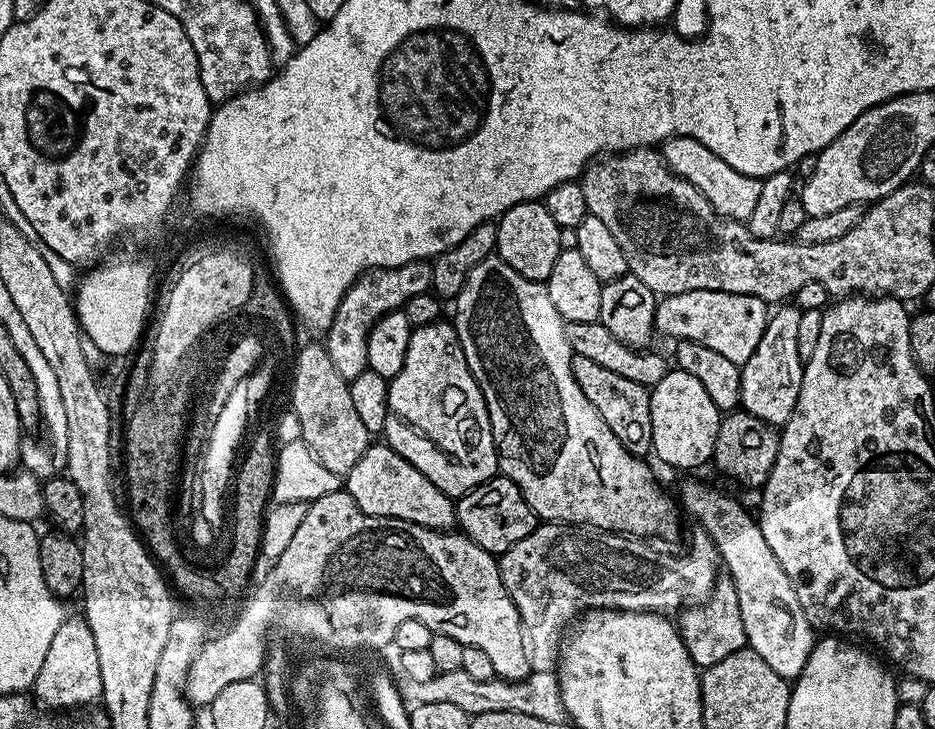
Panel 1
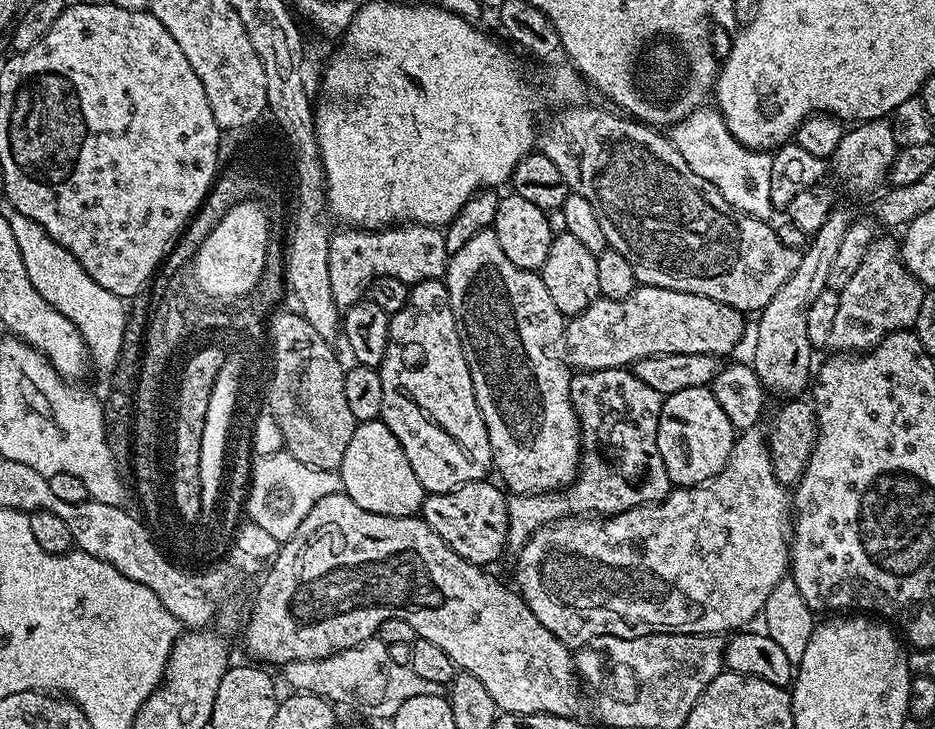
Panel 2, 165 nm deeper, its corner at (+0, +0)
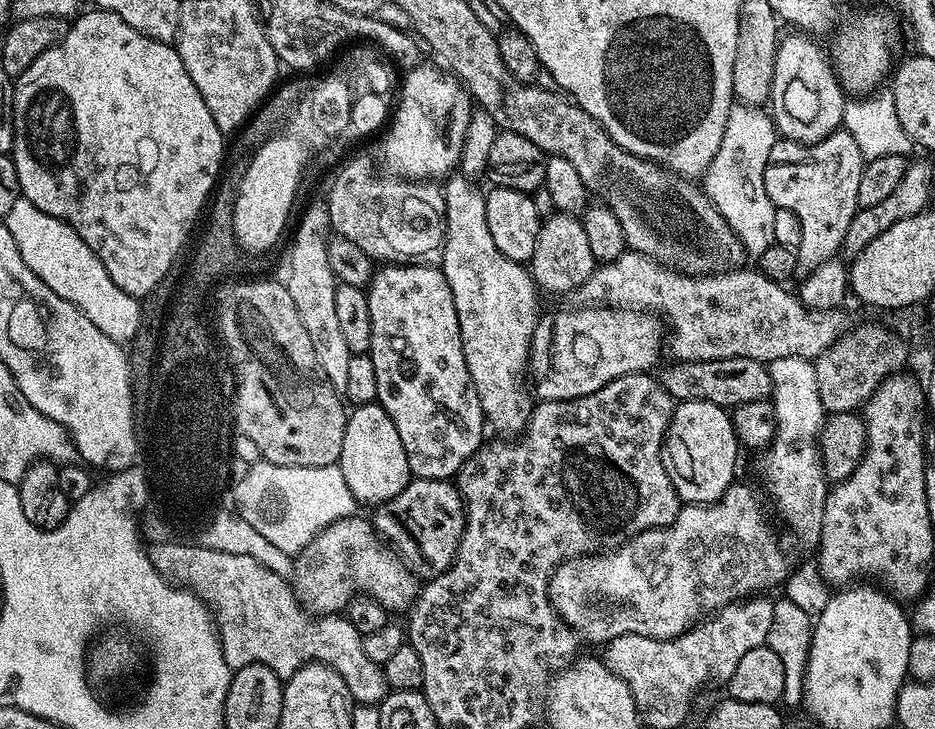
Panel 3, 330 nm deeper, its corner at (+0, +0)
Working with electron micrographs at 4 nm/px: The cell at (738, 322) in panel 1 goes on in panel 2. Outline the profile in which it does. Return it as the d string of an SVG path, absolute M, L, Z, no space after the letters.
M646 284L636 287L625 300L605 300L601 298L595 300L585 312L579 312L576 316L571 317L571 319L567 321L564 330L564 351L569 365L571 365L573 369L582 372L610 370L611 368L628 368L635 364L637 360L650 358L651 356L661 356L662 354L710 354L711 356L724 358L727 357L727 352L732 352L739 346L740 339L744 336L744 320L746 320L745 313L739 312L736 308L726 306L722 302L714 302L714 298L702 298L698 294L686 294L678 290L666 290L665 288Z

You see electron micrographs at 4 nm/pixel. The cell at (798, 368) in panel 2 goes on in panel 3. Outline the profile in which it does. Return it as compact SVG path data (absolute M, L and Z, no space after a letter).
M837 130L817 144L799 144L797 141L780 138L770 150L764 175L766 194L770 194L770 202L776 209L790 210L798 218L800 244L795 250L796 262L801 273L812 272L818 266L822 266L822 262L833 259L841 251L850 222L860 208L858 181L862 179L865 163L862 151L858 150L854 138L845 130Z

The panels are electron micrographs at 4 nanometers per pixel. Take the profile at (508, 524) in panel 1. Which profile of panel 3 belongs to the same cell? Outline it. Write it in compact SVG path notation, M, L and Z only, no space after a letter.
M413 478L394 499L379 505L370 519L379 535L401 557L421 556L439 574L455 561L456 551L464 533L466 513L460 489L446 480Z

